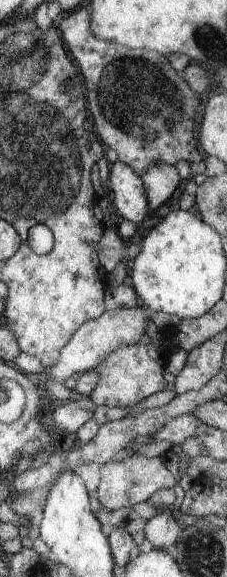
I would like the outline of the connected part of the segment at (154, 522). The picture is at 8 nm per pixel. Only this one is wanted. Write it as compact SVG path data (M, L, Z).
M167 511L157 512L157 515L146 521L144 527L147 547L163 551L176 546L182 533L181 525Z

